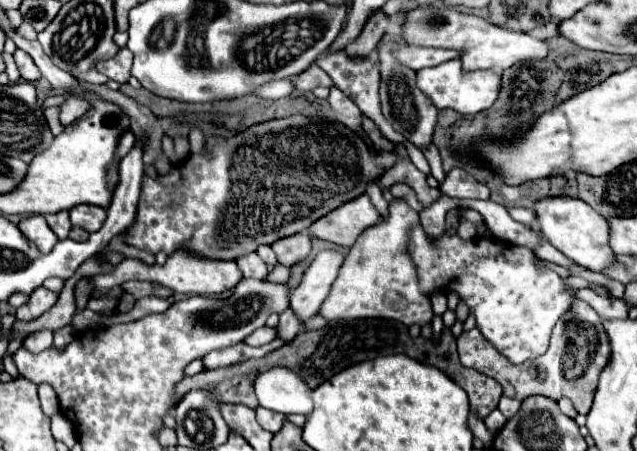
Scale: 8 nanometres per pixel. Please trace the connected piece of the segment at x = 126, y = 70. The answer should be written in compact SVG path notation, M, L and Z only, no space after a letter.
M122 47L112 59L98 61L96 67L98 67L98 71L100 71L102 75L106 75L108 79L114 79L114 81L118 81L118 83L128 83L128 79L130 79L130 67L132 67L130 49Z

